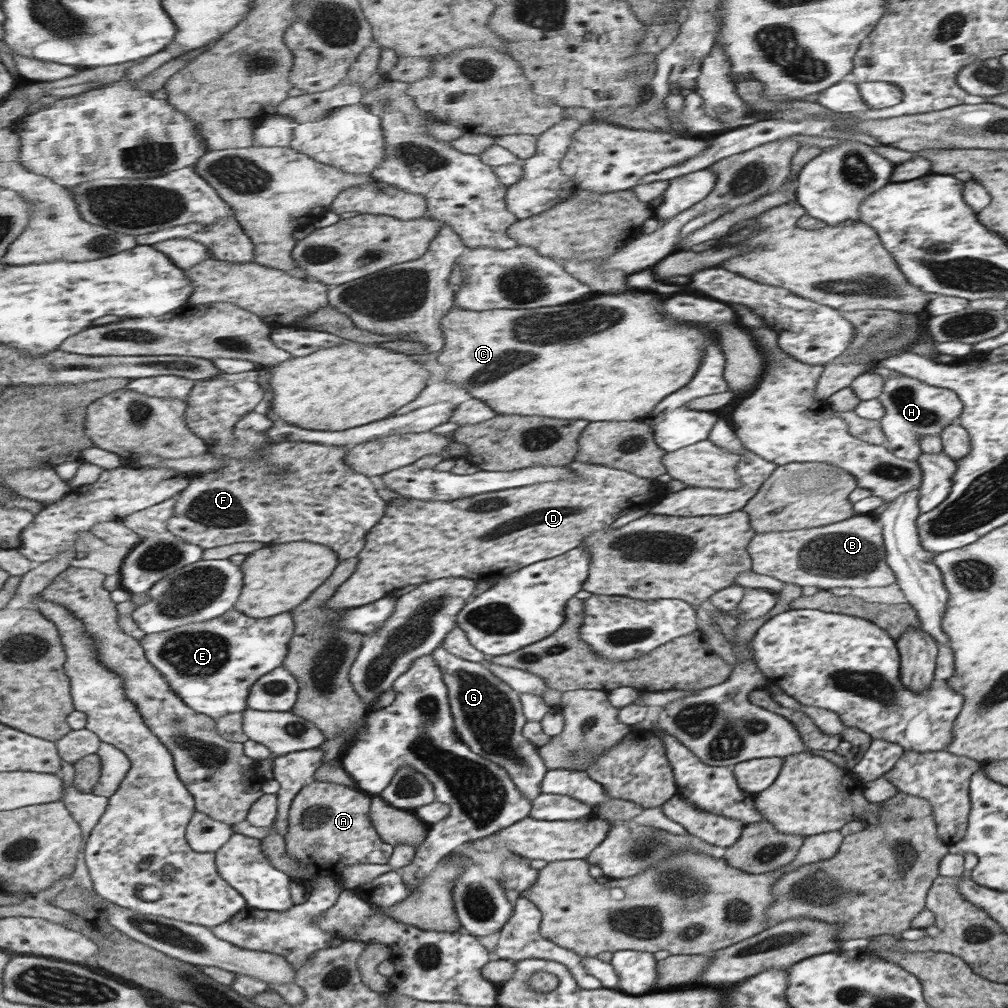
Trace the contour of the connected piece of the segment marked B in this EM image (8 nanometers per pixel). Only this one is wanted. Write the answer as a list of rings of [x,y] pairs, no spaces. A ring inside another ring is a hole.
[[[855,515],[833,524],[801,528],[787,532],[755,532],[747,552],[753,560],[753,572],[767,575],[782,583],[816,586],[821,590],[847,587],[887,586],[896,582],[886,563],[882,525],[871,515]]]

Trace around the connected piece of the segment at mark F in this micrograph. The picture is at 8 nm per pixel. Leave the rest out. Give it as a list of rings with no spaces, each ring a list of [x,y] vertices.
[[[283,441],[262,449],[262,456],[252,456],[251,461],[219,455],[228,462],[226,467],[193,476],[192,483],[178,496],[167,530],[204,549],[235,542],[311,541],[335,549],[340,562],[355,558],[366,546],[369,531],[386,515],[389,504],[369,476],[346,463],[350,449],[343,445]]]

